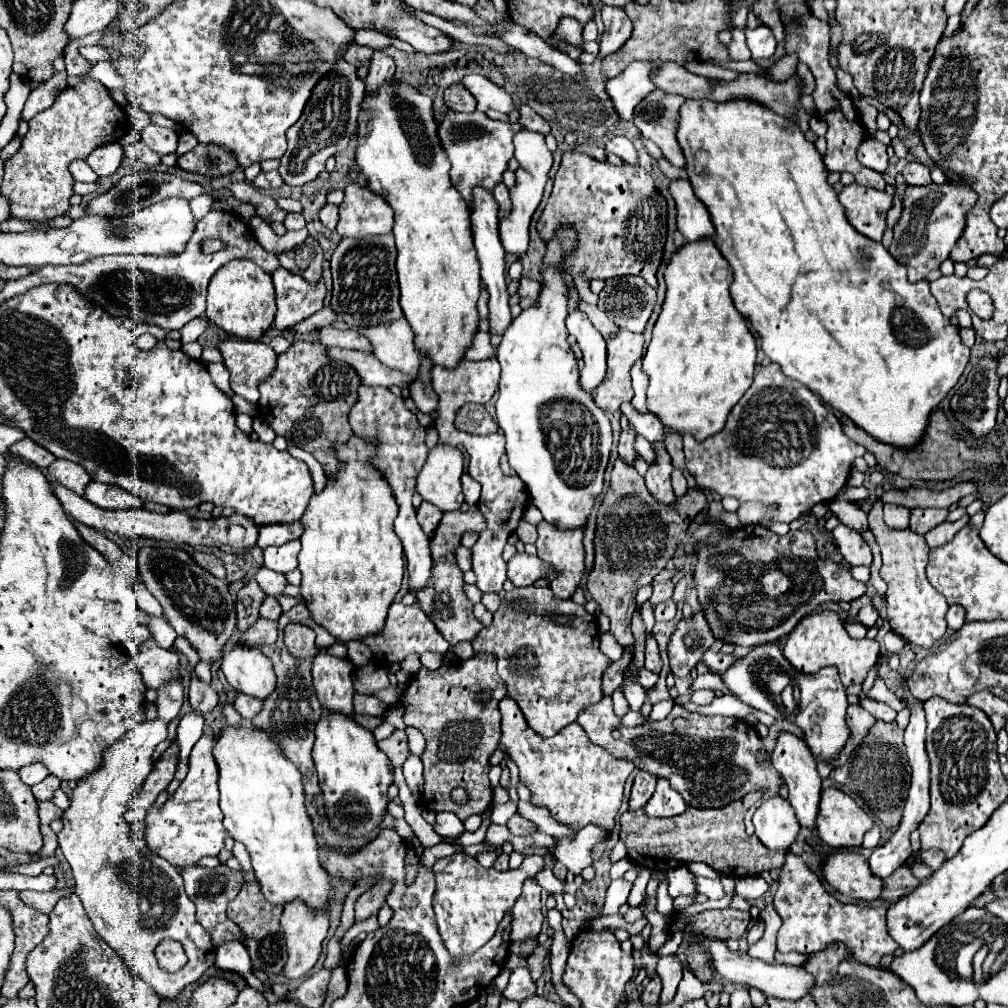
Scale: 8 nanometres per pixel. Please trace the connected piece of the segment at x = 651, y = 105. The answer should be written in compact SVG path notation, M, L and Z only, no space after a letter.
M654 90L646 100L634 110L634 124L640 128L646 140L656 142L664 156L678 168L686 166L684 152L676 140L680 106L686 102L684 96L668 94L664 90Z

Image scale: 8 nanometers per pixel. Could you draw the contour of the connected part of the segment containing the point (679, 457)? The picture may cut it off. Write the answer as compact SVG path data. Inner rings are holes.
M666 434L664 448L672 458L672 466L678 470L684 470L684 452L682 452L682 438L678 434Z

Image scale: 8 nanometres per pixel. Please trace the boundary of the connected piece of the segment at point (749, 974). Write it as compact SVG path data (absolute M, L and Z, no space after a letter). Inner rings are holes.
M710 940L710 942L706 942L706 946L708 946L708 952L712 954L712 966L714 966L716 974L720 974L720 978L724 982L738 982L742 986L754 986L760 992L764 992L766 996L784 998L784 1000L800 1000L816 984L814 976L804 966L778 964L778 962L768 964L768 962L762 962L762 960L752 958L752 956L742 954L742 952L730 952L726 948L726 944L722 944L720 940Z

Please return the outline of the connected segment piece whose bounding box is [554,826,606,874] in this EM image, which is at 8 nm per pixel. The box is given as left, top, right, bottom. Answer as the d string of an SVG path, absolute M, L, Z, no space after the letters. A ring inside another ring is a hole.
M586 826L580 832L576 832L574 838L556 838L556 860L562 862L572 874L580 874L586 866L592 864L590 860L590 848L598 844L598 840L604 840L606 832L598 826Z

